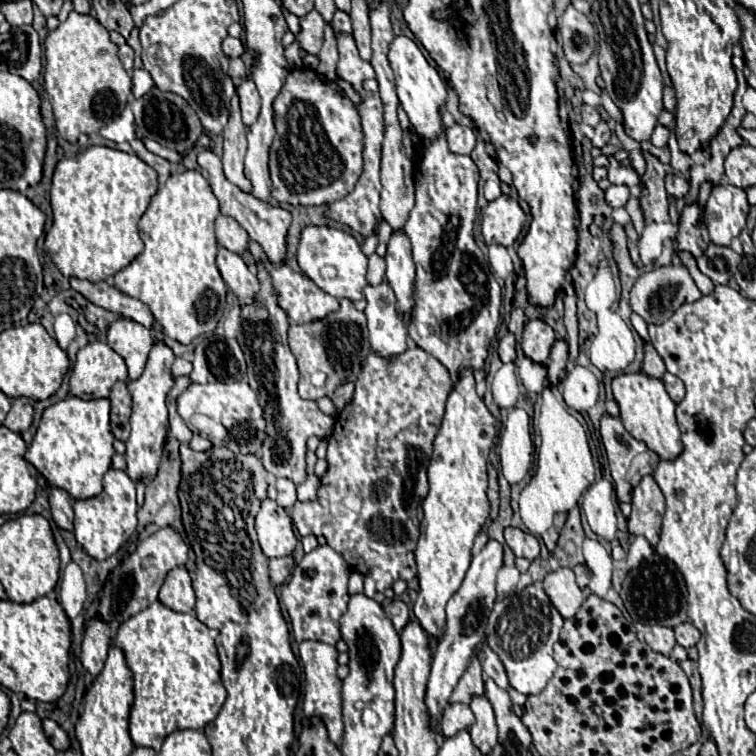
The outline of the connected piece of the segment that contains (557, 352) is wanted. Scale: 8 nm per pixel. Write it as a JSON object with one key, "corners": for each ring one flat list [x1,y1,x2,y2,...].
{"corners":[[557,339,551,347,551,355,549,355,549,361,547,361,551,385,557,385,563,379,565,367,567,367,567,341]]}

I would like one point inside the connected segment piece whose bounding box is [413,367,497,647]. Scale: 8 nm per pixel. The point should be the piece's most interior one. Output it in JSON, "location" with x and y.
{"location":[456,507]}

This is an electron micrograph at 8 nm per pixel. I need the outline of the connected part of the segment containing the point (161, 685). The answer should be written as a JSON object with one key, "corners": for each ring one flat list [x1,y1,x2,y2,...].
{"corners":[[155,601,147,609,121,623,119,633,115,637,115,645,125,651,129,669,135,677,135,703,131,707,129,731,137,747,151,747,159,751,161,743,171,731,203,729,209,721,213,721,219,715,227,697,219,673,221,663,217,657,217,647,211,629,205,623,201,623,195,617,195,613,177,613,165,607,161,601]]}

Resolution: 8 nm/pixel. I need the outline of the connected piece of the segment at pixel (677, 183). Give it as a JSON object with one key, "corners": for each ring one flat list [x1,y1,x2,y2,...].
{"corners":[[669,173,665,177,665,187,667,187,667,193,675,195,675,197,683,197,689,191,689,183,683,177,673,175,673,173]]}

